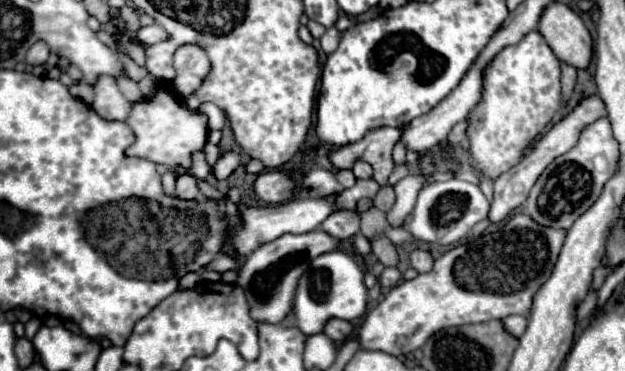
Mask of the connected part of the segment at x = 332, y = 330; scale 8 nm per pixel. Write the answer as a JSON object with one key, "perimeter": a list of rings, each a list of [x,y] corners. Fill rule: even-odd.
{"perimeter":[[[329,319],[325,323],[325,335],[331,337],[335,343],[343,343],[345,337],[349,337],[353,333],[353,325],[349,321],[343,319]]]}

